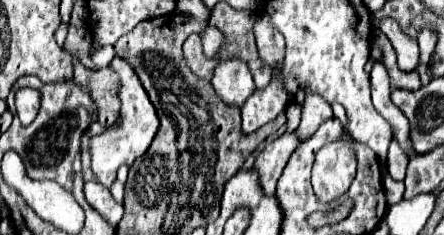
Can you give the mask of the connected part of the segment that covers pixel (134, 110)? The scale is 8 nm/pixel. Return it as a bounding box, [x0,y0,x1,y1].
[89,58,159,188]

